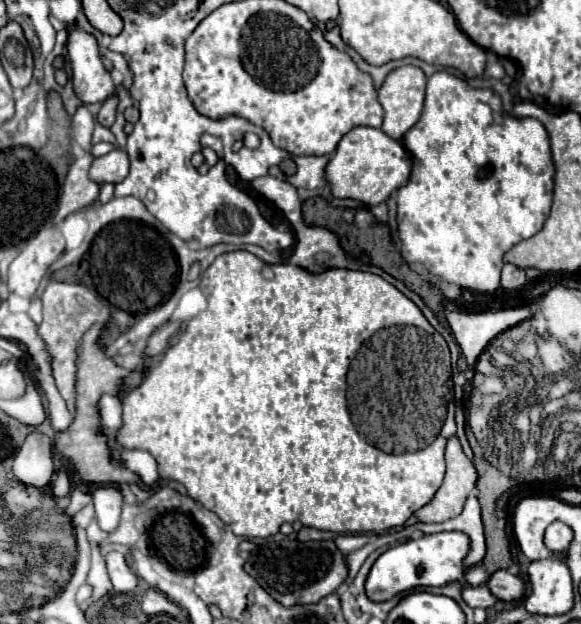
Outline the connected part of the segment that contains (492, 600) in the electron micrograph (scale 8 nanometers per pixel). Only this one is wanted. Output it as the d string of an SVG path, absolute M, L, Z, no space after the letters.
M472 586L462 588L462 598L470 608L490 608L498 602L490 590L474 590Z

